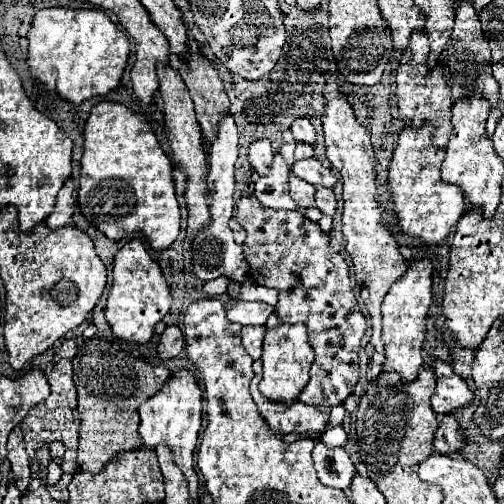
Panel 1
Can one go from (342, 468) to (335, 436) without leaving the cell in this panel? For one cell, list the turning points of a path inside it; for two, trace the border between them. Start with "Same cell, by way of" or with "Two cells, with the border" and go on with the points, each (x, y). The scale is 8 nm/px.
Two cells, with the border (321, 440), (323, 441), (323, 443), (326, 443), (327, 445), (333, 447), (344, 446)

